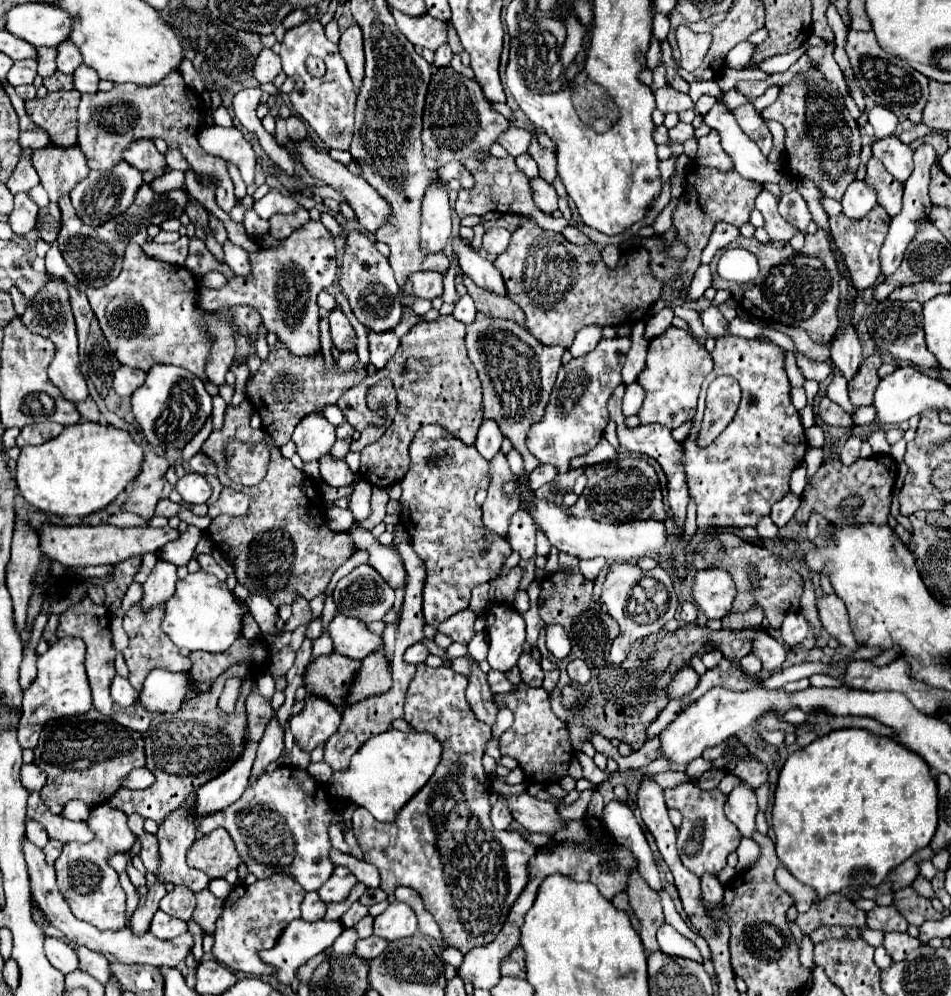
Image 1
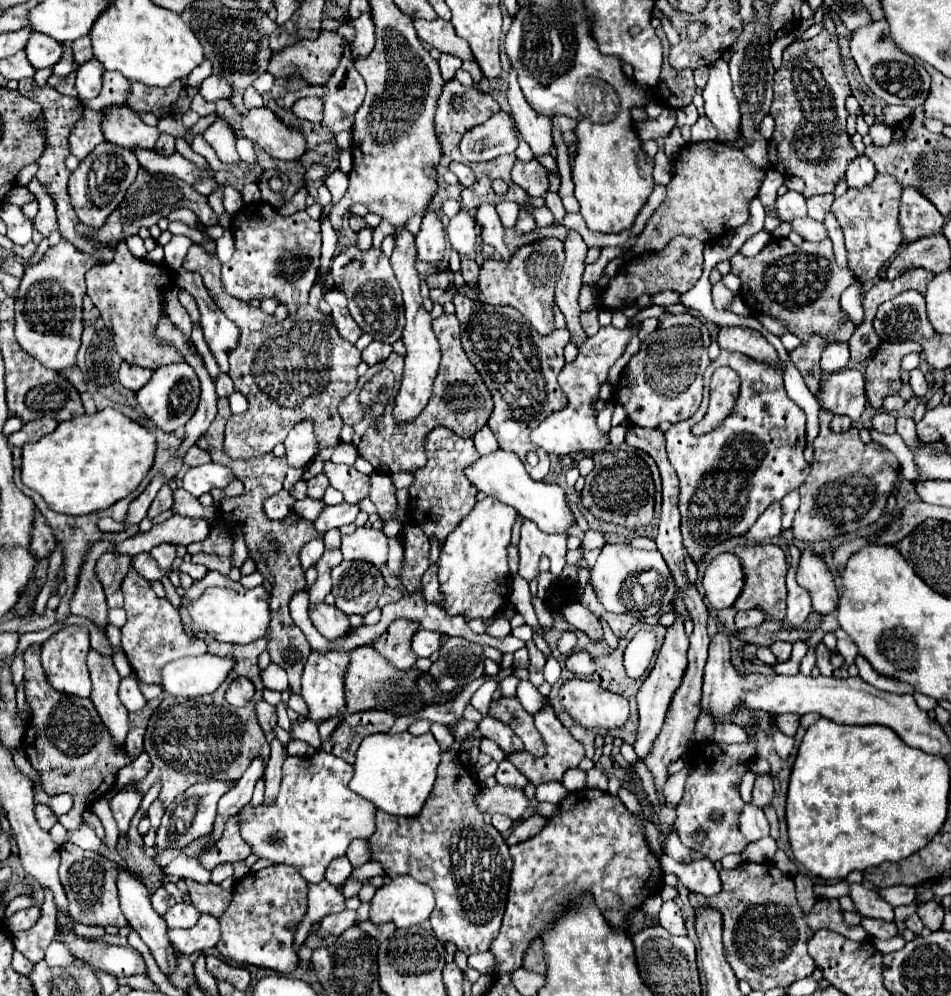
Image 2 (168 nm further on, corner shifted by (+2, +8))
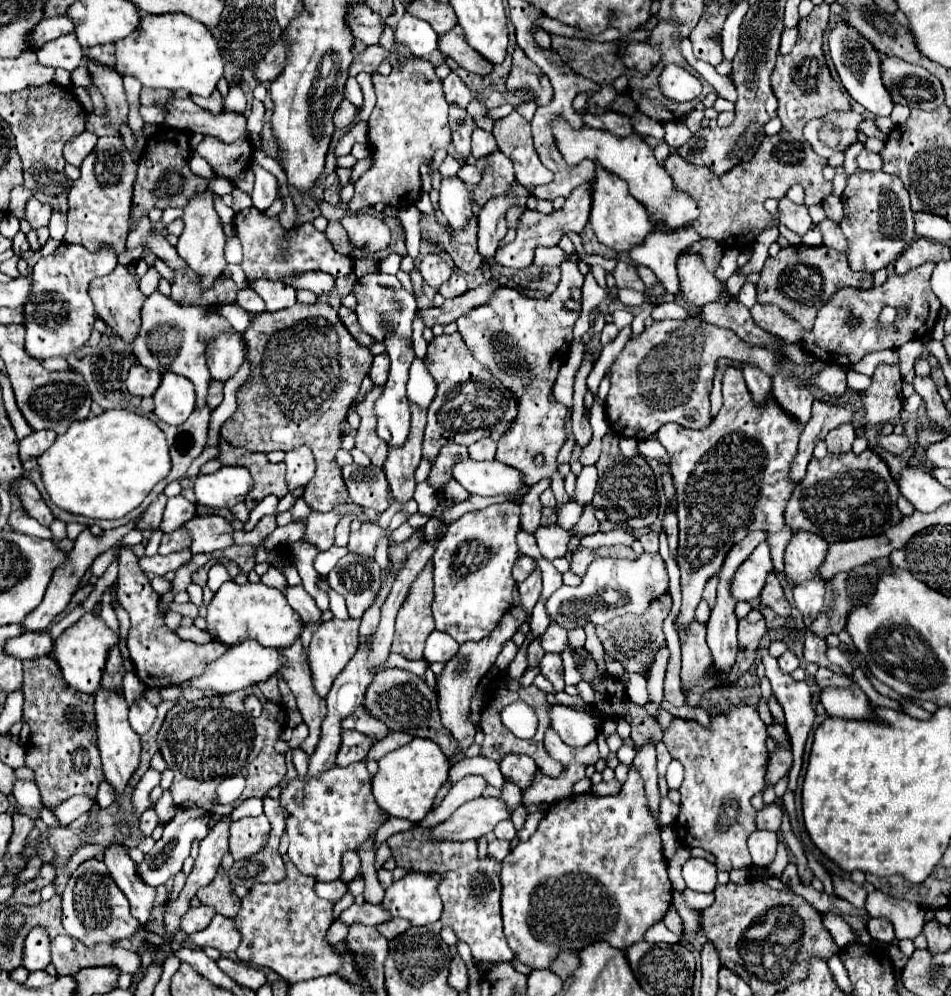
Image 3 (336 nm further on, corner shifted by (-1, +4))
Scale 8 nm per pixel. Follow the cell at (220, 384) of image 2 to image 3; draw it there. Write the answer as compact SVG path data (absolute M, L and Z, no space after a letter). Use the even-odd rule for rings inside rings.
M211 381L209 391L207 391L207 407L215 409L223 401L223 383L221 381Z

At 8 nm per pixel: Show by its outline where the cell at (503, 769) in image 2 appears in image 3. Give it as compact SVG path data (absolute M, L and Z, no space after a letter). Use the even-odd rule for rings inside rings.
M505 781L505 787L503 787L503 795L501 799L505 801L505 805L511 809L511 813L521 805L521 789L519 785L511 783L511 781Z

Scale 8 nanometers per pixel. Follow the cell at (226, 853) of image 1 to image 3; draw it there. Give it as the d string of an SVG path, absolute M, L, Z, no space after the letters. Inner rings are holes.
M265 815L243 817L243 819L235 821L229 831L231 833L229 849L231 849L233 857L239 861L239 859L245 859L245 857L251 857L253 853L257 853L257 849L261 849L261 845L265 845L269 831L271 831L271 825Z

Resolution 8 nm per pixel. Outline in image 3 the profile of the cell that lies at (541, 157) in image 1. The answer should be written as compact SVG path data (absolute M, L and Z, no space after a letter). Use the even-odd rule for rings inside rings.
M517 47L513 53L513 67L507 77L509 89L519 89L529 85L533 93L537 93L537 105L547 105L553 97L553 87L549 83L549 77Z

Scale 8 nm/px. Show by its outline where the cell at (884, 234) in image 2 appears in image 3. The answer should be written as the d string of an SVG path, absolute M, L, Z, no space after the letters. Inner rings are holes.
M857 169L849 175L841 195L845 217L839 223L849 241L849 265L853 271L879 271L891 265L915 239L915 221L909 207L909 193L903 181L885 171Z

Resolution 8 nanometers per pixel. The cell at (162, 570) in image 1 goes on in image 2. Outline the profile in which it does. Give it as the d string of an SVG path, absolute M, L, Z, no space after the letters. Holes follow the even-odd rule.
M158 545L158 547L154 547L150 553L152 553L152 557L156 559L160 573L166 575L166 571L172 567L172 563L174 563L174 559L176 559L176 547L174 547L174 545Z

